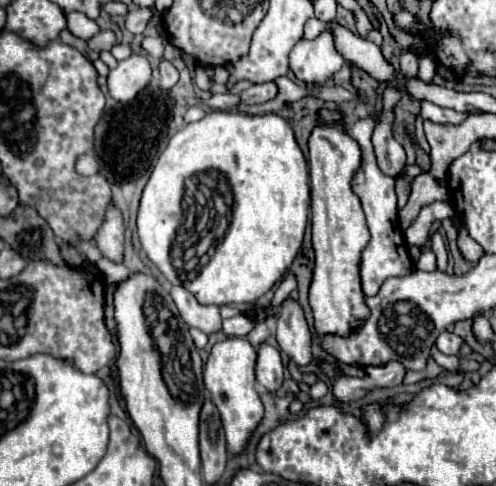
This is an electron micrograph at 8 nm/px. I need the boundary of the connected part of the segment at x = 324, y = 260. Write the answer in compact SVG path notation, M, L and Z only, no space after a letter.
M322 110L324 126L316 128L308 140L310 146L310 180L312 180L312 246L316 252L316 266L310 284L310 306L318 334L322 332L350 332L366 320L366 302L362 296L358 260L370 234L366 232L366 218L358 196L352 192L350 180L362 160L358 144L338 128L340 114Z

